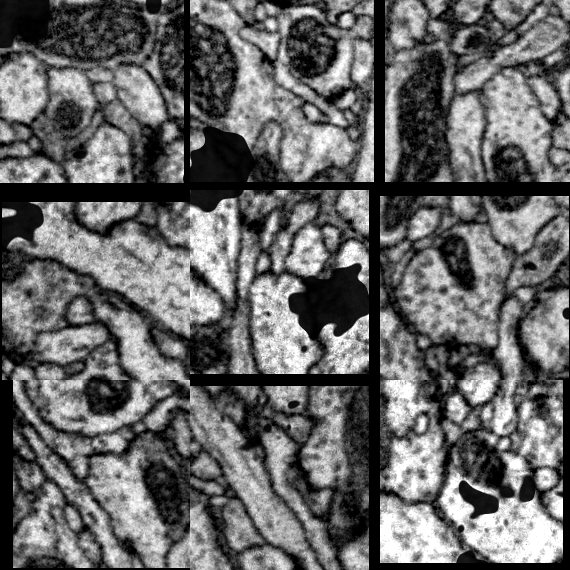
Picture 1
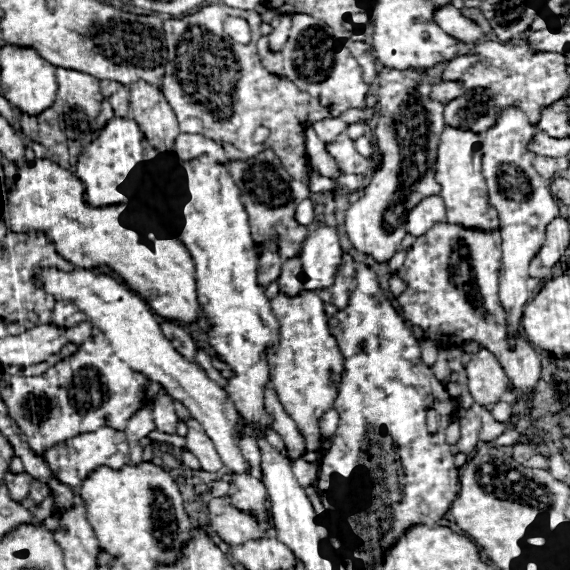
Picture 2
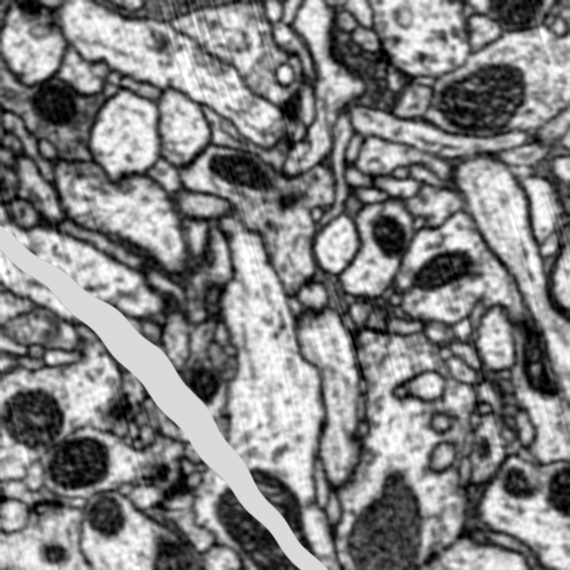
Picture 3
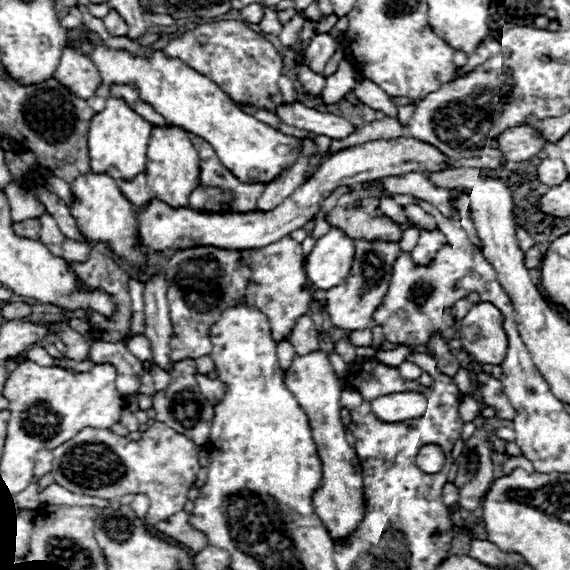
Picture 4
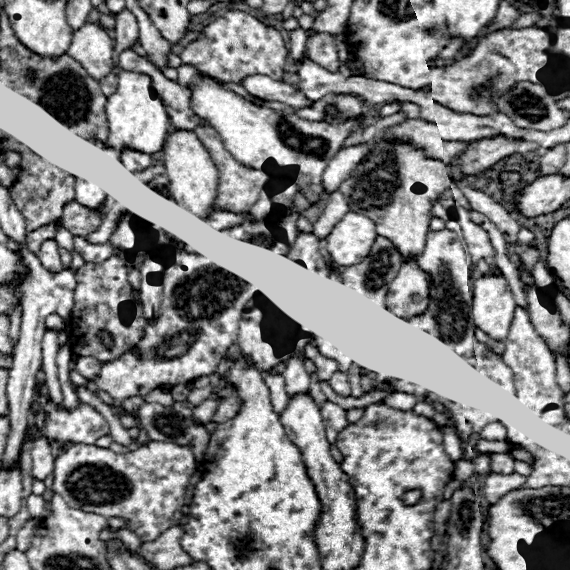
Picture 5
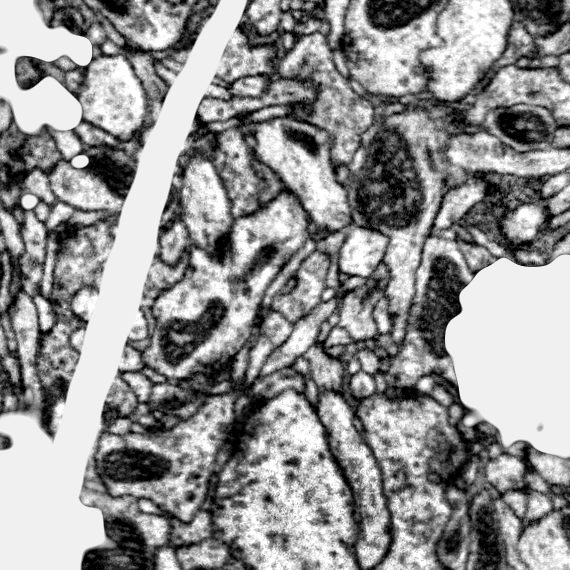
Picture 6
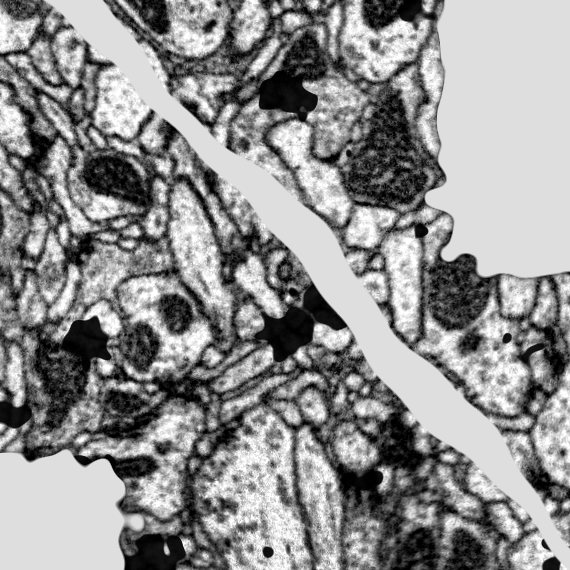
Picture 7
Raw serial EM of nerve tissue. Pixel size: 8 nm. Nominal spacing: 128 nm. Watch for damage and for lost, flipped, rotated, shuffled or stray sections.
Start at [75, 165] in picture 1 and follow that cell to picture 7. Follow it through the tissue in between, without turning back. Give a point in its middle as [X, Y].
[124, 101]

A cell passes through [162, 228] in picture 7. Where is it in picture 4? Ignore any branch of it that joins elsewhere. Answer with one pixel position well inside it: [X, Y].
[157, 325]

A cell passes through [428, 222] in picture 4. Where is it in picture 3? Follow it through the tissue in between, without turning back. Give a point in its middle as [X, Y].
[408, 188]

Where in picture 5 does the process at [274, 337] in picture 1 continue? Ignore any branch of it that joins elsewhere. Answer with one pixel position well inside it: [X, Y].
[338, 536]

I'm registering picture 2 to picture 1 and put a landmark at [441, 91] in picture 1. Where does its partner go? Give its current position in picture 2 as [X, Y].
[436, 99]

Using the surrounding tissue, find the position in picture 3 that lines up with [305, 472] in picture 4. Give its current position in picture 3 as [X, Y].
[317, 451]

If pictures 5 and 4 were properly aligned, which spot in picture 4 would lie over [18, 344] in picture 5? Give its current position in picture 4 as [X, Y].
[19, 334]

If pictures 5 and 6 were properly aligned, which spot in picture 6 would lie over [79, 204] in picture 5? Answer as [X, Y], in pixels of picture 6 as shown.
[61, 171]

